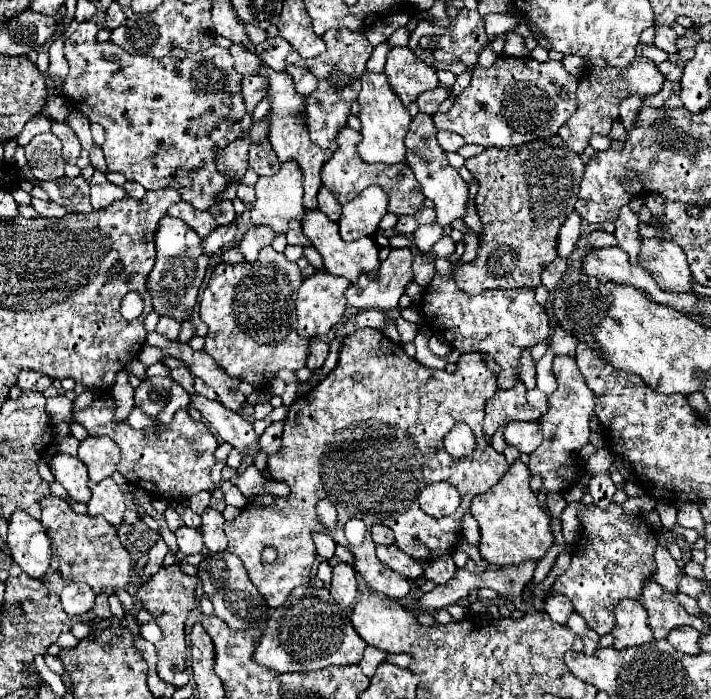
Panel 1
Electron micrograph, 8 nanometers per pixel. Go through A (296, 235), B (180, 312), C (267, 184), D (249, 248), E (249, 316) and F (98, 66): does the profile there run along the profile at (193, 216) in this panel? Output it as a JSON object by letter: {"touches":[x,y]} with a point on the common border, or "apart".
{"A":"apart","B":{"touches":[186,223]},"C":"apart","D":"apart","E":"apart","F":{"touches":[193,205]}}

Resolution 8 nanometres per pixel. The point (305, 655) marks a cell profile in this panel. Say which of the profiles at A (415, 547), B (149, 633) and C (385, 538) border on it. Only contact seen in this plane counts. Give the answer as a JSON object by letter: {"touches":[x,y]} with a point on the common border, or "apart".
{"A":{"touches":[289,594]},"B":"apart","C":"apart"}

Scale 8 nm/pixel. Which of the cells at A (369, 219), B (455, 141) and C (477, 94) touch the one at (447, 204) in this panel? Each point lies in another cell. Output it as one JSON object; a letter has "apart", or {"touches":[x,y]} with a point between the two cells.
{"A":"apart","B":{"touches":[439,142]},"C":{"touches":[433,123]}}

